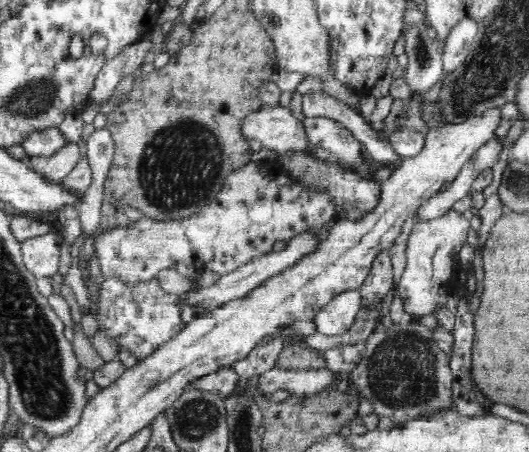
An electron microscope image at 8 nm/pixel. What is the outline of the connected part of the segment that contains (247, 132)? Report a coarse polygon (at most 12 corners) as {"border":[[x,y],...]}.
{"border":[[262,103],[241,117],[246,142],[268,154],[310,151],[288,107]]}

